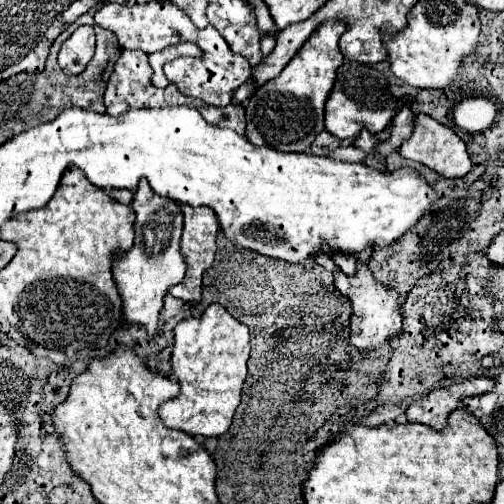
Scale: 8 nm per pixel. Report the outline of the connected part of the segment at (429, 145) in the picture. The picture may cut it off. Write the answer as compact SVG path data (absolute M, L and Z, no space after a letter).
M423 113L415 117L415 129L413 129L411 137L407 141L403 141L403 145L399 147L399 153L401 153L401 157L417 161L417 163L437 171L439 175L443 175L447 179L463 177L473 167L473 163L471 163L471 159L467 155L465 143L449 127L437 123L435 119L431 119L429 115L423 115Z

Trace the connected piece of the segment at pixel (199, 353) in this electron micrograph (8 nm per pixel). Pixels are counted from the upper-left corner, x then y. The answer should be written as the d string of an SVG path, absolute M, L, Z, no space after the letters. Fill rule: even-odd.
M213 303L213 305L209 305L209 307L203 311L203 315L201 315L201 317L197 317L197 319L195 319L195 317L189 317L189 319L179 321L173 333L175 333L175 343L173 343L171 367L173 367L173 373L175 373L175 377L177 377L179 385L181 385L181 391L179 391L179 395L177 395L175 399L169 399L169 401L165 401L165 405L163 405L163 407L159 407L159 417L161 417L161 419L163 419L163 423L165 423L167 427L171 427L171 429L179 429L179 431L185 431L185 433L189 433L189 435L219 437L219 435L223 435L223 433L229 429L231 419L233 419L233 413L235 413L235 409L237 409L237 405L239 405L239 401L241 401L241 389L243 389L243 383L245 383L245 377L247 377L247 359L249 359L249 329L247 329L243 323L239 323L237 319L233 319L233 317L225 311L225 307L223 307L223 305Z

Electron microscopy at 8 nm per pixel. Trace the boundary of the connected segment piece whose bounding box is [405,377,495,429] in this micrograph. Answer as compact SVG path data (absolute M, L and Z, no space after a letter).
M487 377L463 379L445 389L431 391L423 399L411 403L409 409L405 411L405 417L411 423L423 423L433 429L443 429L443 425L447 425L449 413L459 407L461 397L483 395L483 393L489 393L493 387L495 387L495 381Z

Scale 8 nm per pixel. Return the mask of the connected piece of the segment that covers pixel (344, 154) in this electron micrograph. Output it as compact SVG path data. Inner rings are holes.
M349 145L349 147L343 147L343 149L335 149L335 151L331 151L329 153L329 157L331 159L341 159L341 161L347 161L347 163L355 163L355 161L361 161L363 159L363 151L361 149L357 149L357 147L353 147L353 145Z

